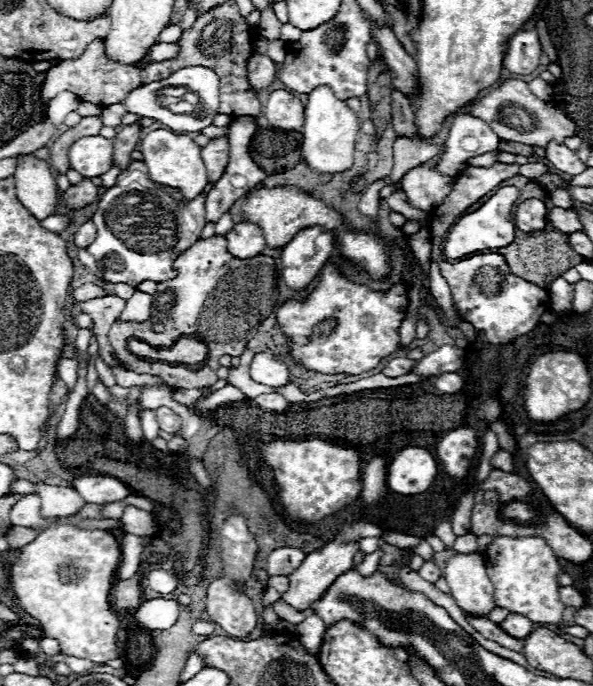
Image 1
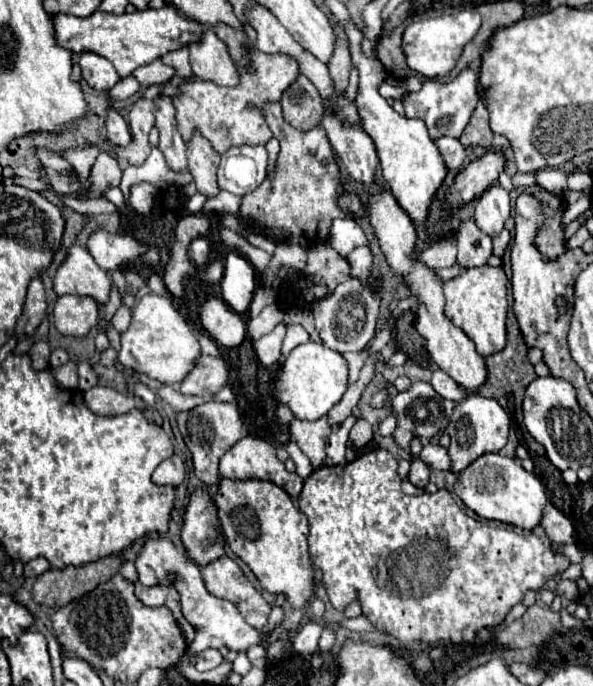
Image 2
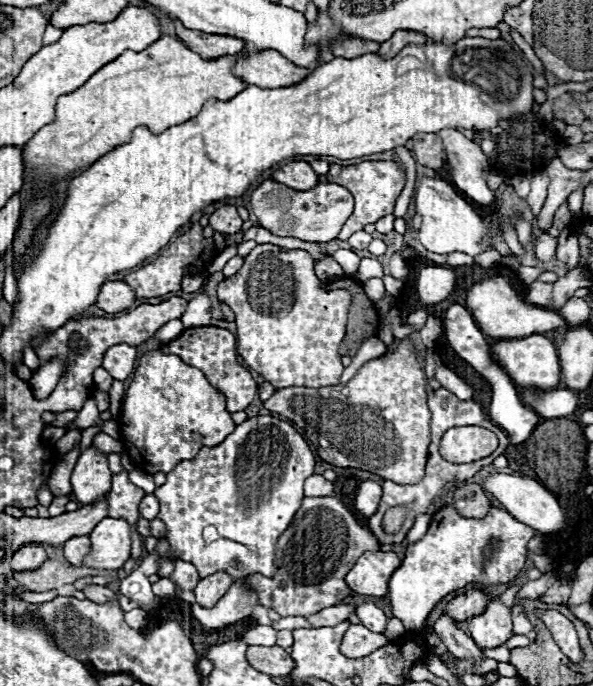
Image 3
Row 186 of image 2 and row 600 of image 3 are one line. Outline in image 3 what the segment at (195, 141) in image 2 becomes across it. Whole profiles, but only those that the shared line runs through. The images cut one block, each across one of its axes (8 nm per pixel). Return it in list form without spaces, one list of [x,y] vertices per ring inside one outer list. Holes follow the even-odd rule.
[[[214,572],[206,578],[202,578],[198,582],[198,586],[194,588],[196,594],[196,602],[204,608],[212,608],[212,604],[216,604],[220,600],[220,596],[224,596],[224,592],[228,592],[228,588],[234,584],[232,576],[226,572]]]

